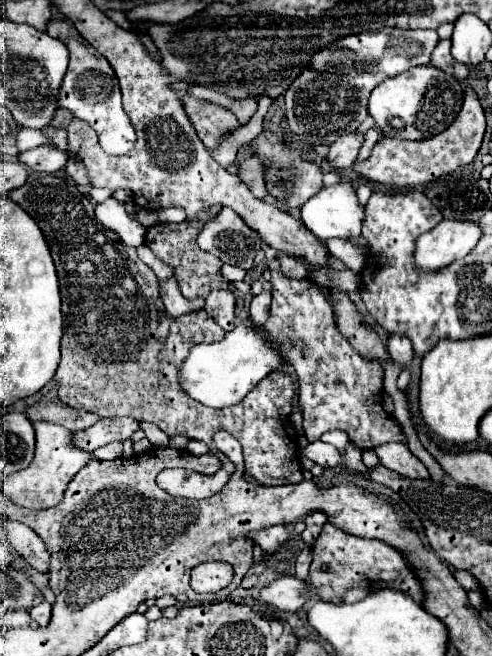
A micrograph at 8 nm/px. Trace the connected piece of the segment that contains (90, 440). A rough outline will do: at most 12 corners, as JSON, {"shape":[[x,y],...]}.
{"shape":[[101,418],[75,432],[71,444],[95,452],[139,430],[133,418]]}

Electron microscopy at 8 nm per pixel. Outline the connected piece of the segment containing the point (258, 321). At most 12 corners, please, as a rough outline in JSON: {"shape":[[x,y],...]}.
{"shape":[[271,292],[253,298],[249,316],[257,328],[269,318]]}

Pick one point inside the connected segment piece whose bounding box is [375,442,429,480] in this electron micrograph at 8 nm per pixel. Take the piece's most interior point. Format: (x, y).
(396, 457)

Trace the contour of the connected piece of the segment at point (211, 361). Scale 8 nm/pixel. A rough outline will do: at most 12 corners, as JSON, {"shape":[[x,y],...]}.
{"shape":[[239,324],[197,344],[181,388],[211,408],[239,404],[287,358]]}

